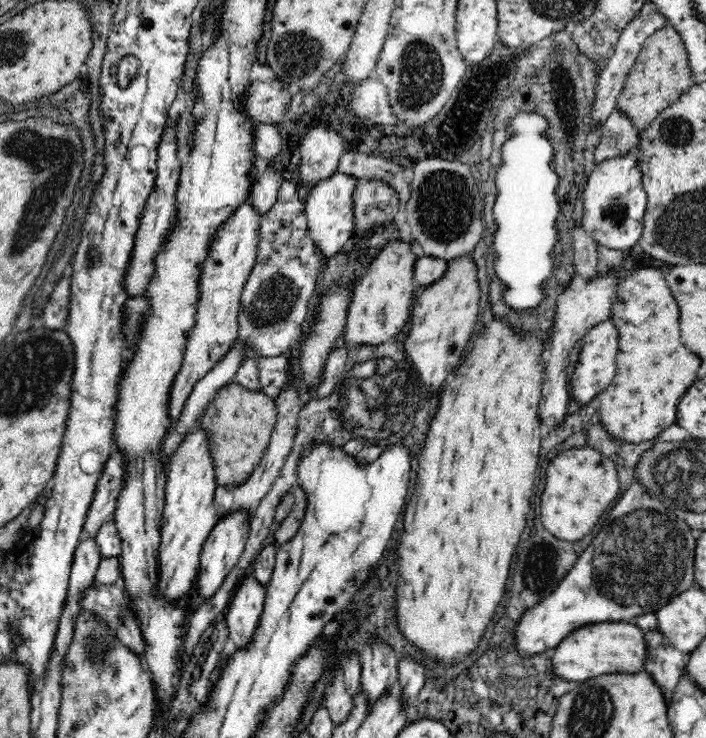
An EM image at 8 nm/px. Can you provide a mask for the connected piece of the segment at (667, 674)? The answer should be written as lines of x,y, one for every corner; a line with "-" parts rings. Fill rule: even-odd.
659,629
644,632
644,640
646,641
644,670
660,687
666,704
670,704
678,680
685,672
684,654
681,650
668,646
667,638

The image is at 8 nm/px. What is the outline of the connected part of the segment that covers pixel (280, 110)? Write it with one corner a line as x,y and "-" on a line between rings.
277,77
268,82
254,80
248,85
248,88
245,88
245,93
241,98
241,106
254,121
277,125
282,122
282,118
286,119
288,112
286,104
290,104
291,98
292,94
289,92
288,85
280,82

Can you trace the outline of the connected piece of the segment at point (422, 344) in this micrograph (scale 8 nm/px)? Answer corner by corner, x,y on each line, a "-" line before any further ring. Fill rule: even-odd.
472,254
447,261
446,272
436,282
423,287
423,292
416,298
412,308
412,328
404,342
404,355
407,363
420,373
424,388
436,398
436,390
442,386
450,372
454,372
468,350
472,328
478,322
480,312
480,284
476,277
476,263

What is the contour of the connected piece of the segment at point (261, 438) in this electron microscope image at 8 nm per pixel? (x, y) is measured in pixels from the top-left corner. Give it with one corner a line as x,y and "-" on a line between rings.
230,382
224,387
200,414
197,428
210,434
206,437
213,458
216,482
219,486
238,486
248,480
266,454
277,418
276,404
274,397
262,391
250,391
236,382

